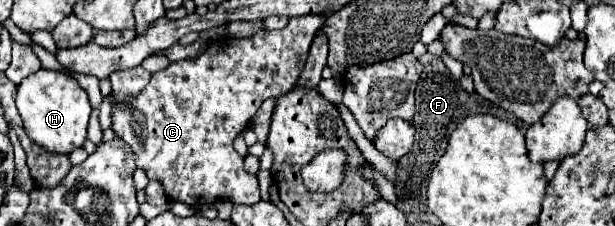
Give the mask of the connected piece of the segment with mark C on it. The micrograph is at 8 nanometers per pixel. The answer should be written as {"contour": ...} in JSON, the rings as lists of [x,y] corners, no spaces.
{"contour":[[[297,16],[289,20],[287,28],[261,30],[251,38],[221,38],[211,42],[199,56],[171,62],[167,70],[151,76],[145,90],[135,96],[127,108],[113,108],[113,132],[135,152],[137,168],[145,170],[149,180],[159,180],[171,200],[185,202],[193,208],[213,204],[227,198],[233,204],[259,202],[257,176],[245,172],[243,158],[235,152],[235,136],[249,124],[259,106],[273,96],[285,94],[293,88],[303,72],[309,46],[327,16]]]}

